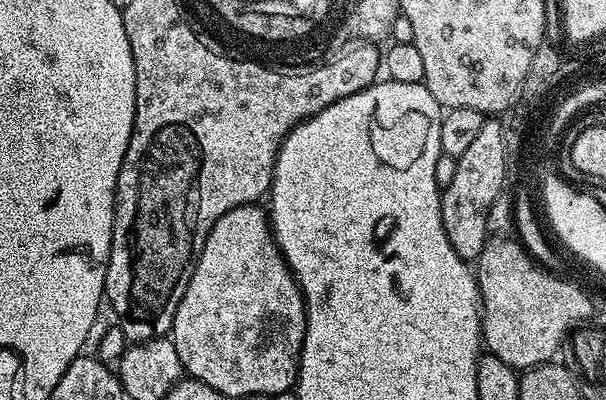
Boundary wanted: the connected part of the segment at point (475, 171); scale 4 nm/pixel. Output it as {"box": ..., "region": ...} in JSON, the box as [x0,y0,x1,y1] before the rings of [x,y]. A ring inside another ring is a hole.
{"box":[441,131,506,263],"region":[[[492,131],[487,139],[485,151],[479,155],[479,149],[473,149],[472,143],[479,143],[471,139],[467,149],[461,157],[456,158],[455,175],[451,175],[451,183],[441,189],[441,219],[443,231],[447,231],[447,239],[451,239],[451,247],[455,247],[458,255],[470,263],[476,262],[483,251],[489,229],[489,208],[493,200],[506,184],[500,174],[501,168],[501,140],[498,132]]]}

